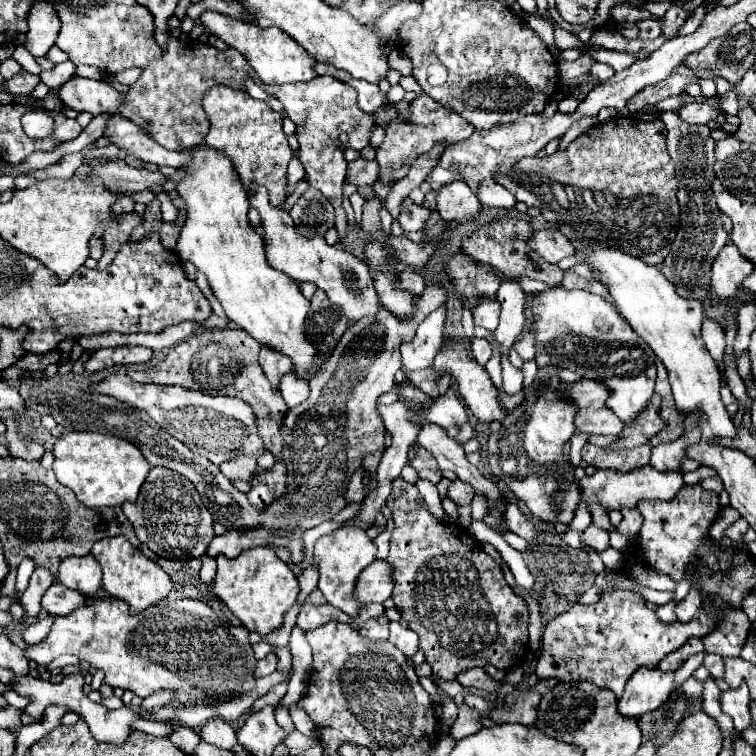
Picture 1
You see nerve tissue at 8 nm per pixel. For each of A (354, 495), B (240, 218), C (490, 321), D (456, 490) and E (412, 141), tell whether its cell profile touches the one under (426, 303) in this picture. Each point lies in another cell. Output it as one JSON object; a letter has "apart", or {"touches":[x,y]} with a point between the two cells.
{"A":{"touches":[348,484]},"B":{"touches":[327,360]},"C":"apart","D":"apart","E":"apart"}

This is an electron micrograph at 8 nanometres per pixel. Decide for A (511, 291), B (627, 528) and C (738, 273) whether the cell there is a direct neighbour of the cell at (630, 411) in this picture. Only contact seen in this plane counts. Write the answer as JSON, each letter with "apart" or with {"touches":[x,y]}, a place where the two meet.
{"A":{"touches":[525,310]},"B":"apart","C":"apart"}

